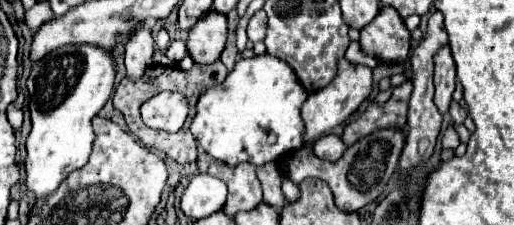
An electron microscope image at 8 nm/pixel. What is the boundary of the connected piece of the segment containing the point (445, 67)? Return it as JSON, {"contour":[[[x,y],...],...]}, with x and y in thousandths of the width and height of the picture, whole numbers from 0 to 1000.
{"contour":[[[872,200],[860,209],[844,253],[844,378],[848,378],[844,458],[856,502],[868,502],[879,449],[879,413],[887,396],[887,289]]]}

